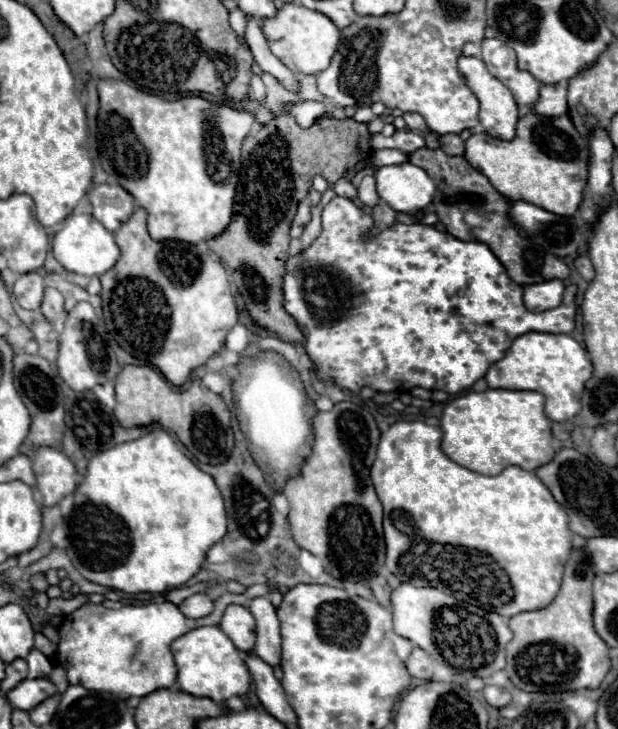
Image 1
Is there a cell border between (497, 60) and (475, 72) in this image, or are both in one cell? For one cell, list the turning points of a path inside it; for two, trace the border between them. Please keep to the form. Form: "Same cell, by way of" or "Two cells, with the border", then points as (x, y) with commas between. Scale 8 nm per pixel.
Two cells, with the border (480, 57), (485, 63), (487, 70), (511, 90), (520, 109)

